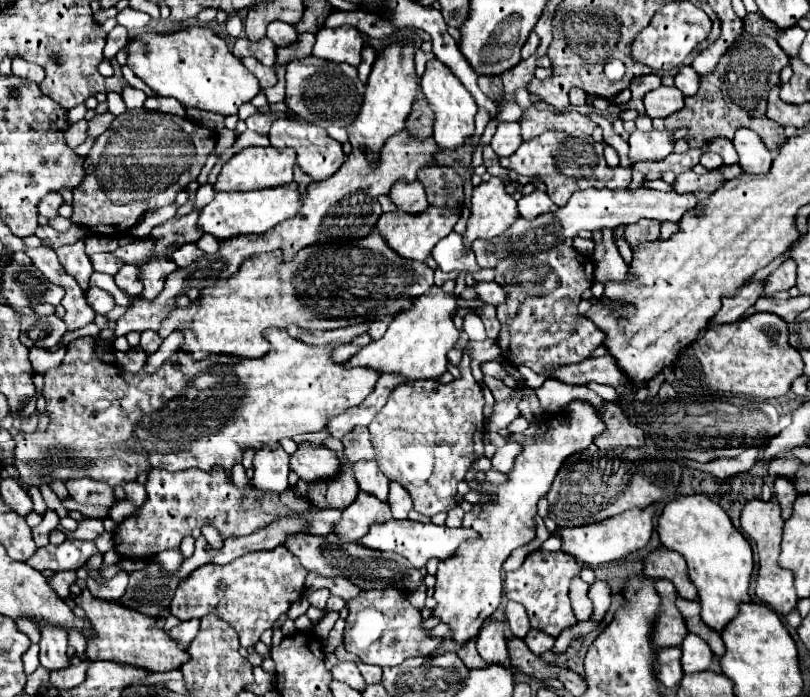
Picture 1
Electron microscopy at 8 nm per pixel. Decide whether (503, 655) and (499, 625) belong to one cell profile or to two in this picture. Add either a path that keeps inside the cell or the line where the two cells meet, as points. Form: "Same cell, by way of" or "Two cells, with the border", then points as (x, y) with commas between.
Same cell, by way of (501, 653)

